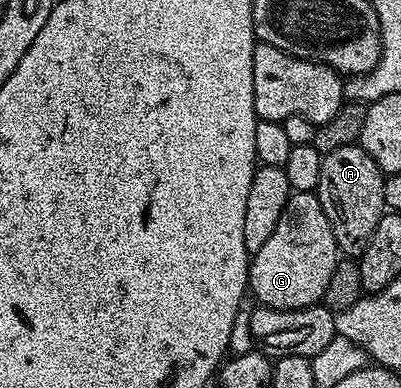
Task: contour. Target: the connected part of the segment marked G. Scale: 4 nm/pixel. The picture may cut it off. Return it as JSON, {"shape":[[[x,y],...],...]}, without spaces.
{"shape":[[[291,192],[288,203],[284,207],[284,215],[280,215],[280,223],[276,223],[276,231],[260,251],[256,251],[248,261],[248,289],[258,300],[259,306],[267,309],[303,309],[309,305],[317,305],[322,301],[324,291],[328,291],[328,279],[332,279],[332,271],[336,271],[336,263],[340,260],[336,235],[332,231],[332,223],[328,215],[324,215],[324,207],[320,203],[317,192]]]}

